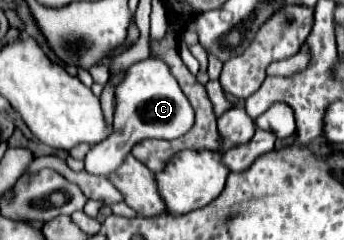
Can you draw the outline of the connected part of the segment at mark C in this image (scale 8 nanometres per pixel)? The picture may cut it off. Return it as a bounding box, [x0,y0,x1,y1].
[85,59,193,175]

